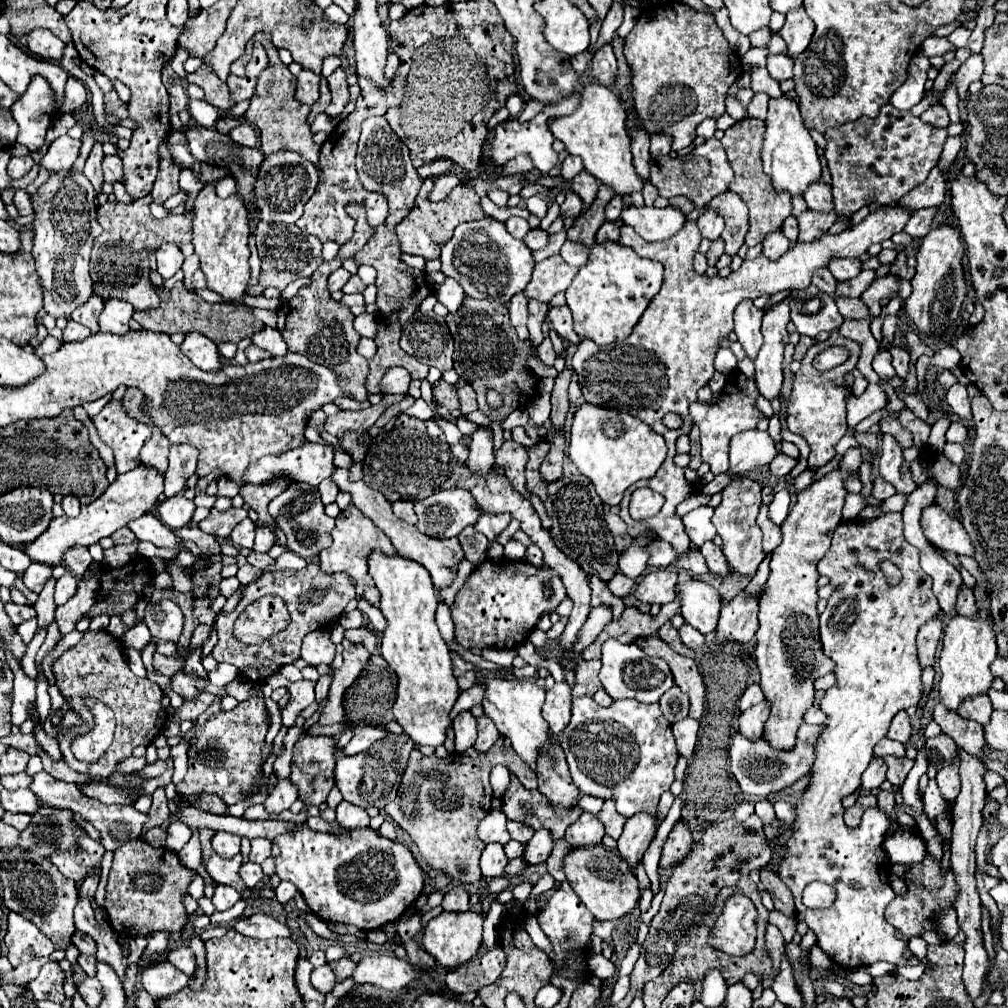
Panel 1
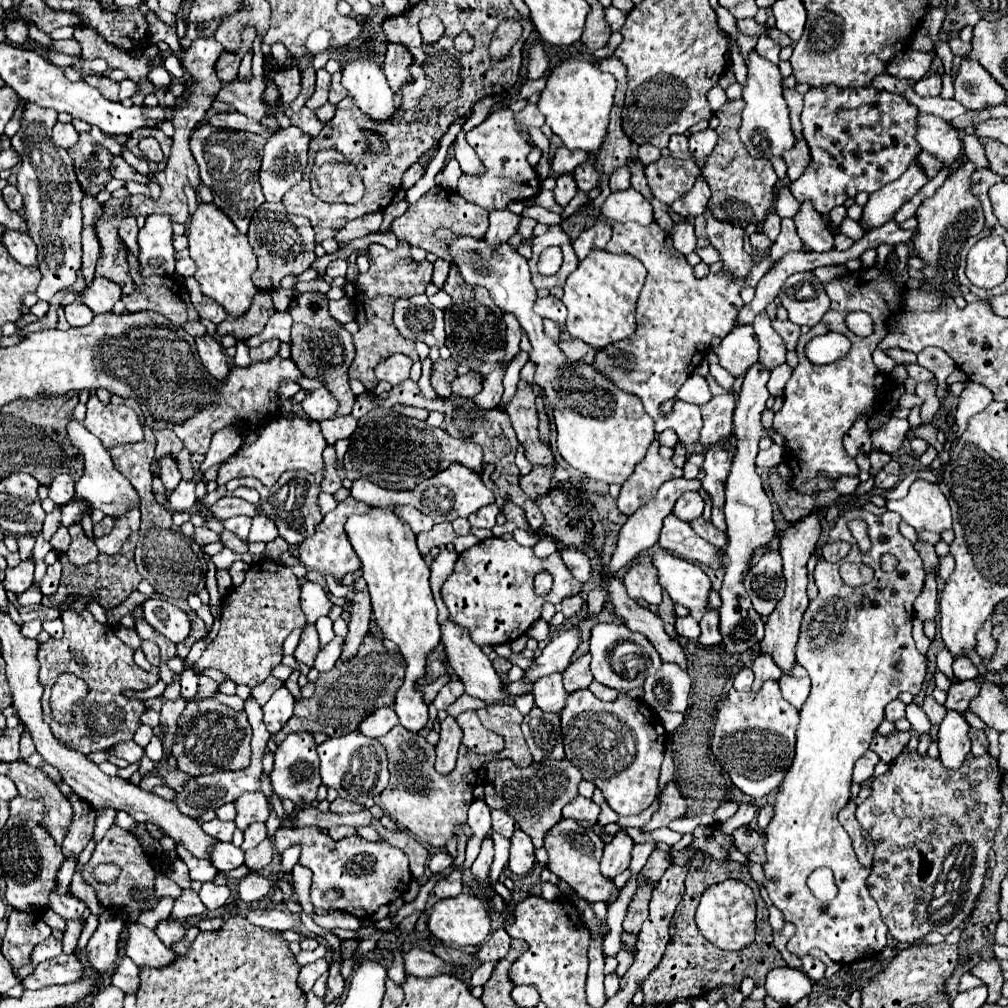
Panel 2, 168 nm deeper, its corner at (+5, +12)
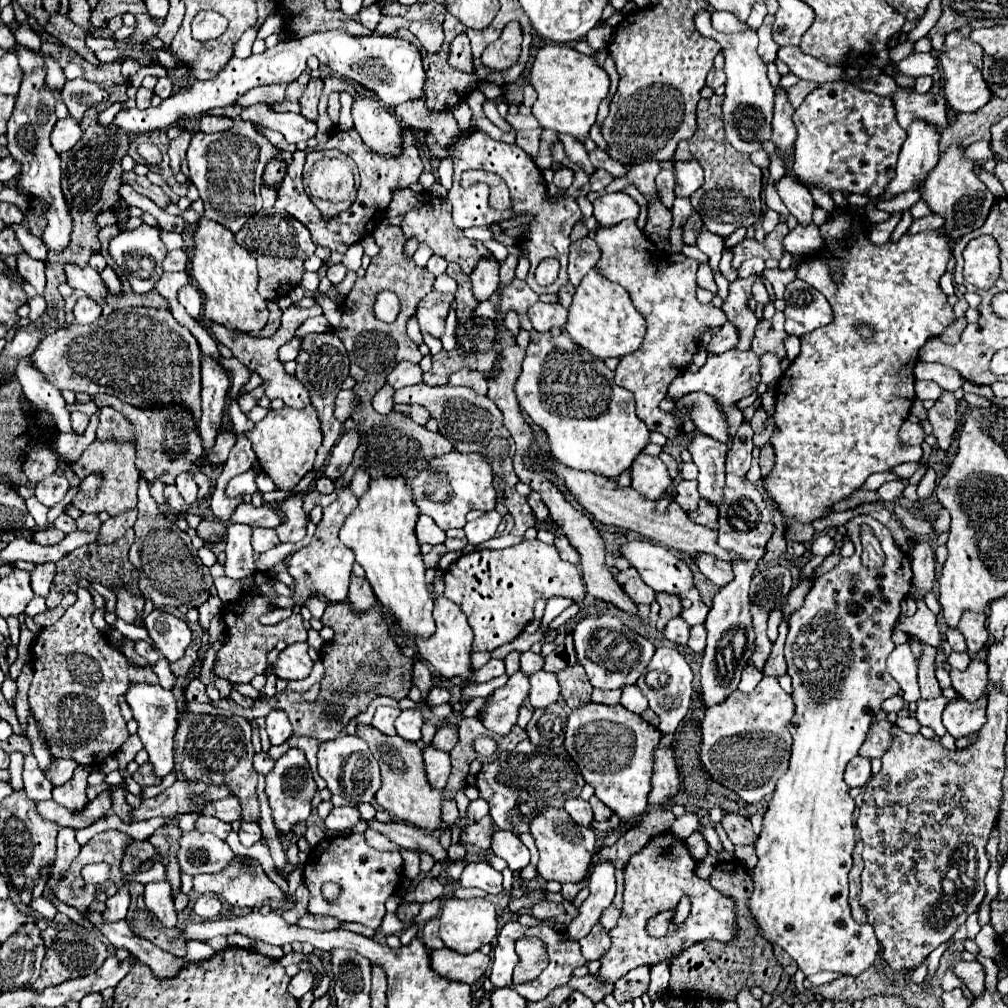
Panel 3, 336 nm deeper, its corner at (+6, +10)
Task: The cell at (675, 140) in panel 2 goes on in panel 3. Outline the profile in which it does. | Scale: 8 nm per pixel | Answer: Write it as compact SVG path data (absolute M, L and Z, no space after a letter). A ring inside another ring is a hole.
M712 96L708 100L700 100L696 108L696 134L690 140L680 142L676 150L676 160L682 158L696 158L704 168L704 184L696 190L690 200L692 208L700 214L704 228L718 234L728 236L740 226L752 226L762 216L762 170L750 162L748 154L740 154L732 150L730 142L724 136L724 122L722 122L722 96Z

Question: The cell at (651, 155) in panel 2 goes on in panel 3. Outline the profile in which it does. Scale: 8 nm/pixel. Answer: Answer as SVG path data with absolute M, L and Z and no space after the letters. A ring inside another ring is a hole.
M652 160L652 162L636 164L624 176L614 178L612 186L598 192L590 192L587 198L590 202L593 202L594 198L598 198L598 196L616 192L616 190L624 190L626 186L632 184L632 186L636 186L640 190L640 194L646 198L646 202L654 202L654 200L658 200L656 198L656 184L654 184L654 178L656 178L658 172L660 172L660 162Z

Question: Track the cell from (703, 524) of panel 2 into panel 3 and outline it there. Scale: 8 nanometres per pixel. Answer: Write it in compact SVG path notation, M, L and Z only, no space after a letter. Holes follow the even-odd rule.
M700 500L700 506L696 510L690 510L688 516L696 524L702 524L702 526L708 526L712 530L718 530L718 508L712 506L712 502Z

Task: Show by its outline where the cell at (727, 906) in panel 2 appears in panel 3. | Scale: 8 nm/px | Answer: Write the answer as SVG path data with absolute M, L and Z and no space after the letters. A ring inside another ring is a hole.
M664 832L664 834L654 836L638 854L634 854L628 860L628 864L624 866L624 904L622 904L622 914L618 918L616 928L612 928L608 932L608 936L610 936L610 948L600 958L600 970L596 974L598 982L602 982L602 984L614 984L618 978L622 978L624 974L628 974L636 966L656 966L660 962L672 962L680 952L686 950L686 946L692 946L696 942L704 942L704 940L730 942L734 938L736 916L734 916L734 902L732 902L732 898L722 896L718 890L714 890L710 886L708 880L697 876L695 872L697 866L698 862L688 852L686 842L680 840L680 838L676 838L672 832ZM684 895L690 898L690 914L688 914L688 918L682 922L679 928L676 928L673 917L668 926L668 934L666 936L662 936L662 938L650 936L646 932L648 920L654 918L654 914L660 914L663 911L672 910L676 912L679 900Z

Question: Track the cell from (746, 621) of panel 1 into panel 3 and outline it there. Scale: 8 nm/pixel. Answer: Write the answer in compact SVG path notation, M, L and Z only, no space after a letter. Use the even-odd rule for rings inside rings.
M692 626L690 628L690 640L688 640L688 648L694 652L704 652L706 646L706 630L704 626Z

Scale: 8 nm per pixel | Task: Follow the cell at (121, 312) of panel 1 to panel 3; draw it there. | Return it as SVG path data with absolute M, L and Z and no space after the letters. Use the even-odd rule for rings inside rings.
M64 264L64 272L66 272L66 278L68 278L68 284L76 290L86 292L92 300L102 304L104 298L108 296L108 290L106 290L98 270L90 268L90 266L80 268L76 264Z

